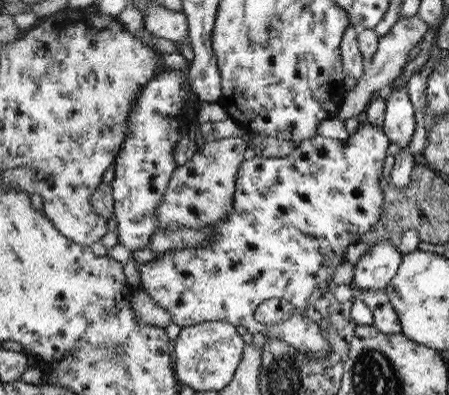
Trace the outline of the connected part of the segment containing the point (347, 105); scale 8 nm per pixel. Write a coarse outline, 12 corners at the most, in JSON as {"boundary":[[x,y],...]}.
{"boundary":[[400,17],[381,36],[366,73],[348,90],[337,119],[365,112],[402,75],[429,24]]}

